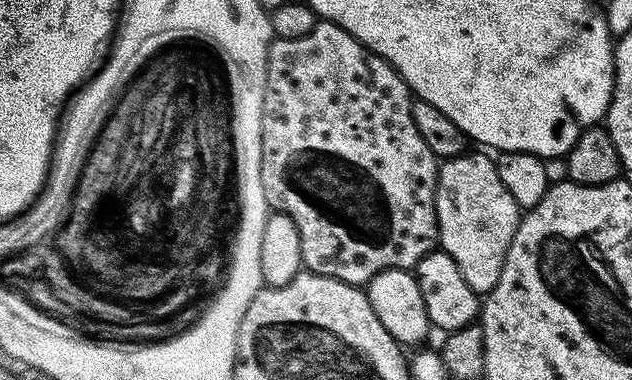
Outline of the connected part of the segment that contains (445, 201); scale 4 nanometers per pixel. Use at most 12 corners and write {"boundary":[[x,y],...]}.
{"boundary":[[491,157],[440,162],[439,249],[487,296],[522,207]]}

